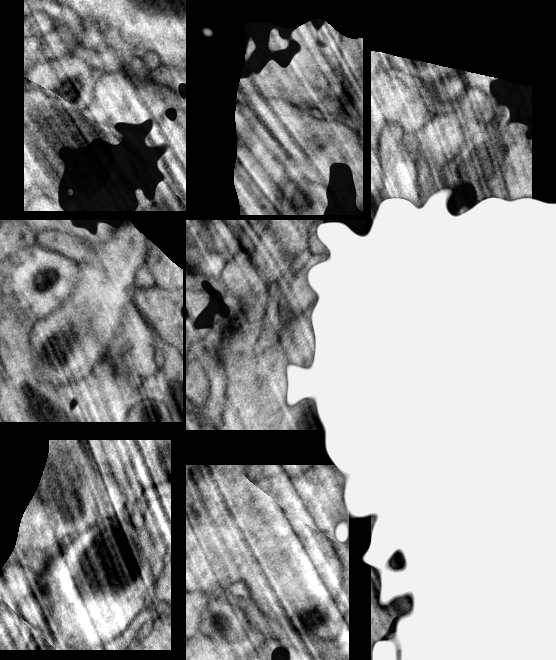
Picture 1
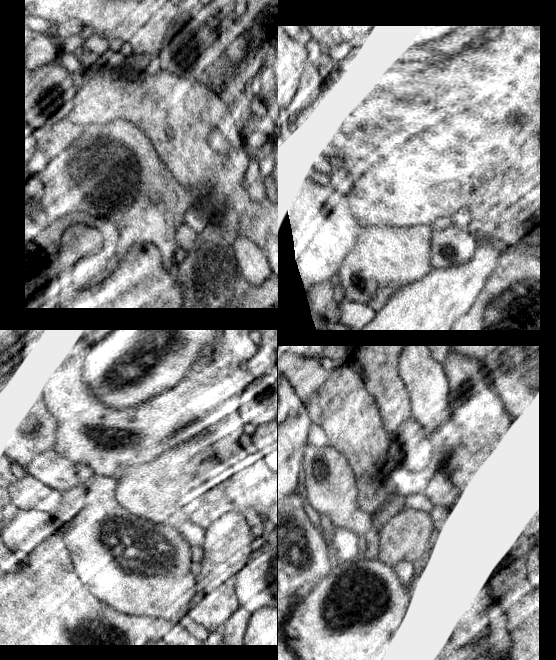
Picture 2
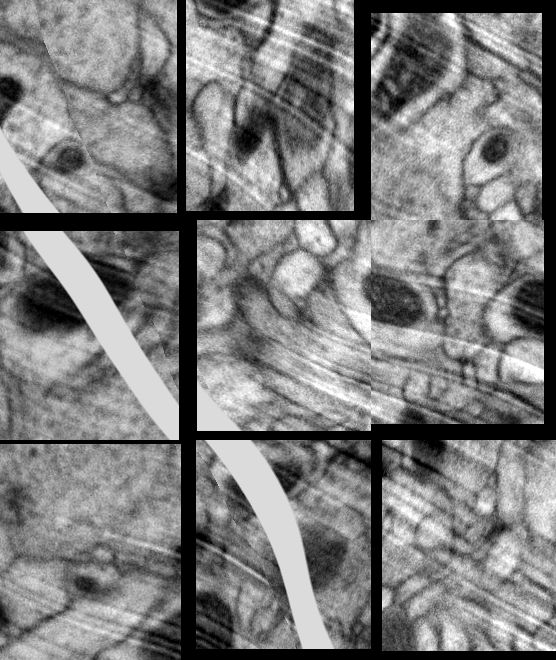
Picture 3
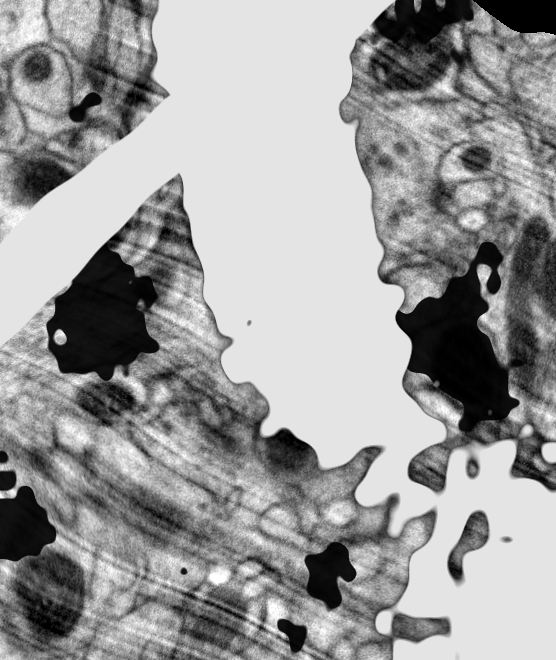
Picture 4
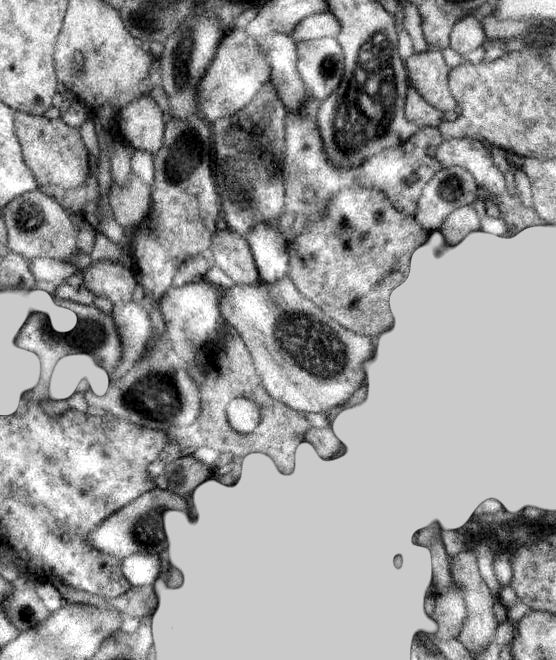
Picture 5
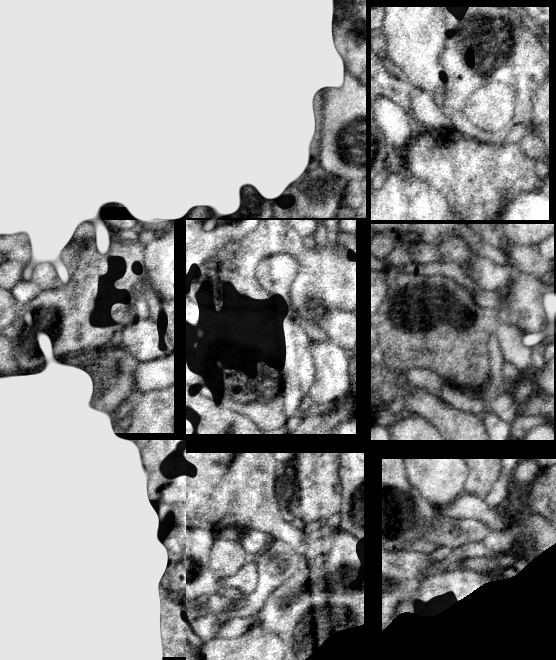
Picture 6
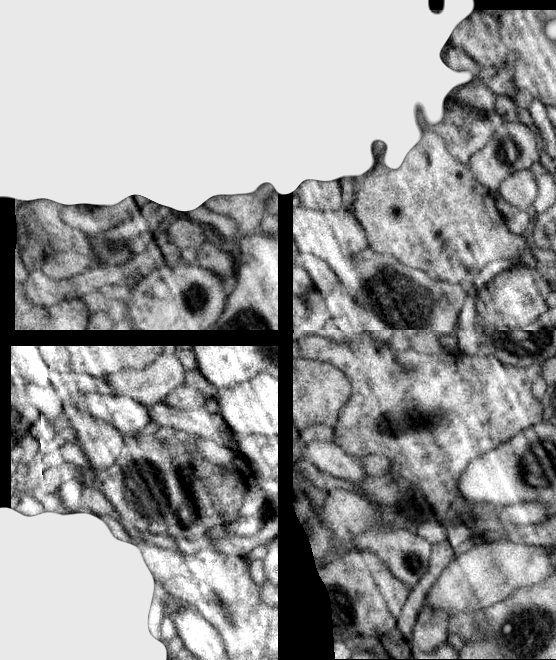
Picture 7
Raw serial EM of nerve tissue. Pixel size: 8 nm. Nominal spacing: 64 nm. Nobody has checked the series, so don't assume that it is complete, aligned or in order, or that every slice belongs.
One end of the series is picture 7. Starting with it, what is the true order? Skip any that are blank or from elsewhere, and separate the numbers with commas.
7, 6, 5, 4, 3, 2, 1

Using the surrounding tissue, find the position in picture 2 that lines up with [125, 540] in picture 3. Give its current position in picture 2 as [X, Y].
[481, 206]

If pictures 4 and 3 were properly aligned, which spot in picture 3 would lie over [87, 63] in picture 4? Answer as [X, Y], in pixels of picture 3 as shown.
[145, 180]

